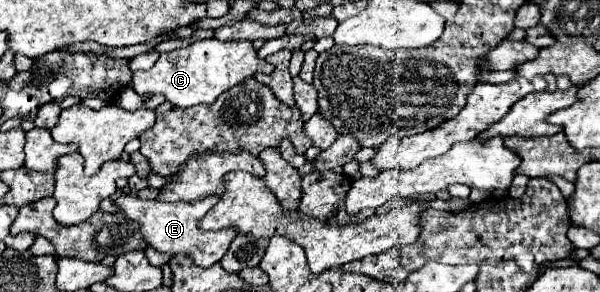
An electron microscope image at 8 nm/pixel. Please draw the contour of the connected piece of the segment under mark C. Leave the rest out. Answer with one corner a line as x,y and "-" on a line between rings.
217,38
199,40
187,48
161,54
153,68
133,74
133,90
139,96
163,94
167,102
179,108
189,108
195,104
211,104
225,90
251,78
259,68
259,56
251,42
221,42

